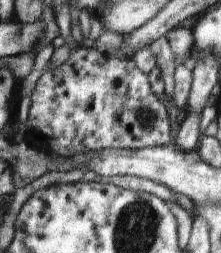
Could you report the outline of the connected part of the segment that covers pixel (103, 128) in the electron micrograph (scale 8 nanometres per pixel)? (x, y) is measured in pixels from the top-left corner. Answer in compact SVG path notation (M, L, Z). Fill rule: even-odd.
M80 45L65 63L40 75L31 95L25 131L48 137L51 153L63 158L82 152L141 150L172 143L166 107L152 93L148 77L134 61L104 59L95 48Z

